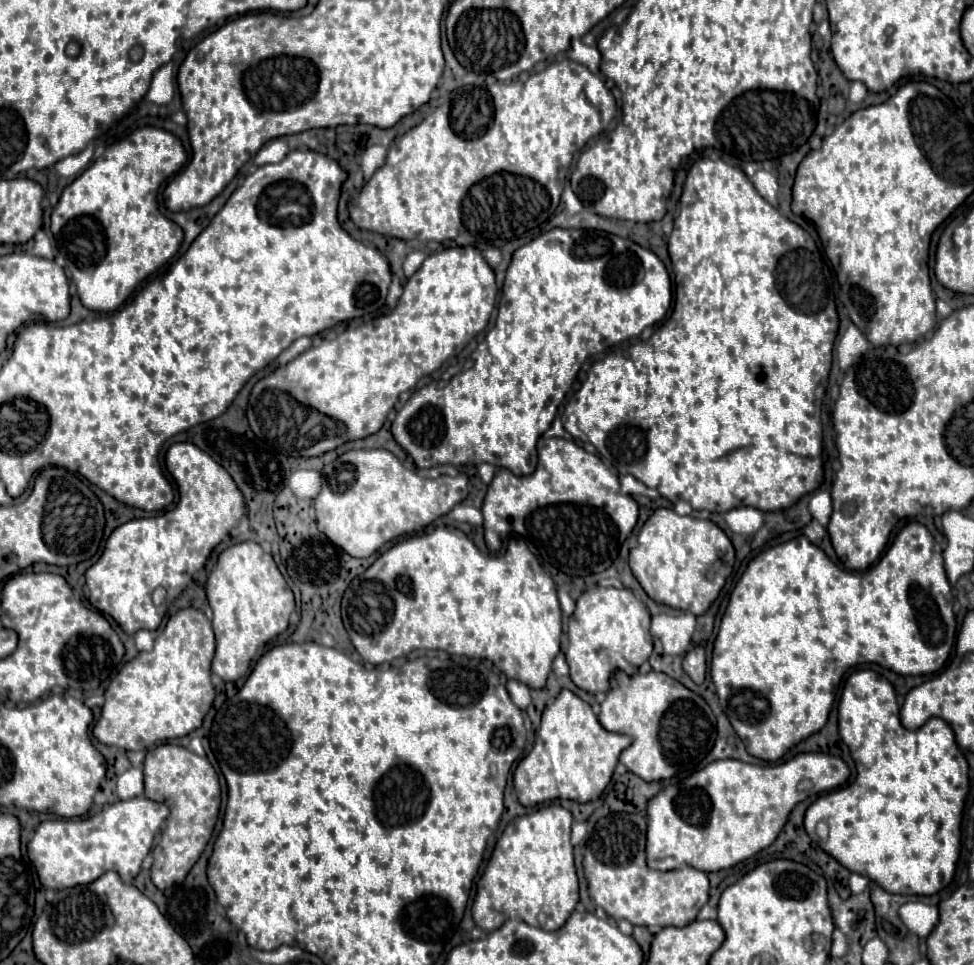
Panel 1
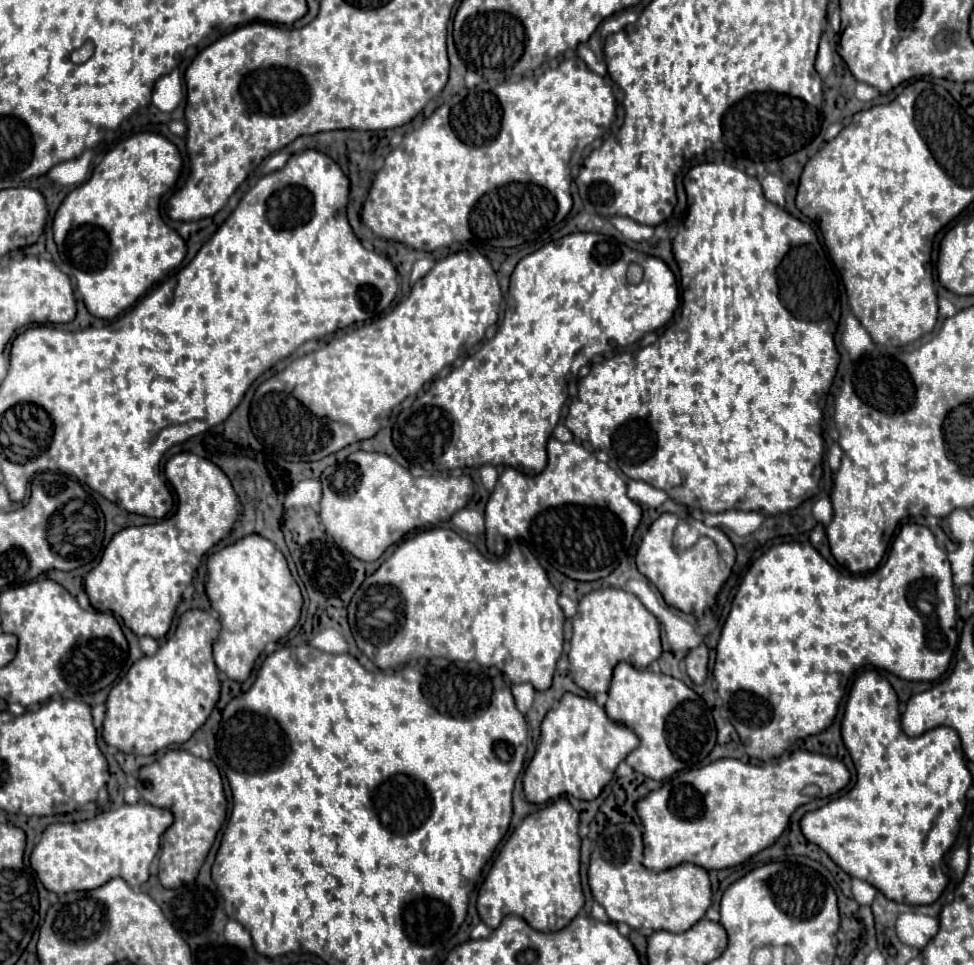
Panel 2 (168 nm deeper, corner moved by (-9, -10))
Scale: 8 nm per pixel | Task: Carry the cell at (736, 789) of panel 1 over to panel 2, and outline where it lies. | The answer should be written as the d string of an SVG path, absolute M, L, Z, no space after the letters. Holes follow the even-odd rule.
M806 750L764 766L722 758L700 770L680 772L636 804L644 826L644 866L652 872L664 872L684 862L706 870L734 868L772 846L796 808L814 798L832 796L848 782L850 772L840 760Z

